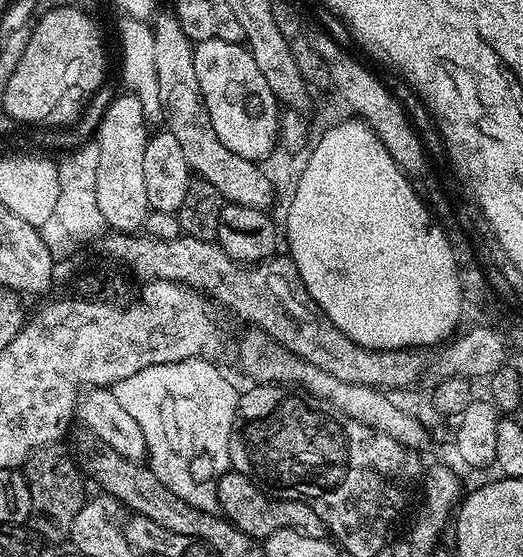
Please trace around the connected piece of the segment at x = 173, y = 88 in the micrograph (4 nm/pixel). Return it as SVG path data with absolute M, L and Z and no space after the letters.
M161 16L152 24L156 46L156 82L160 82L160 102L168 131L176 134L176 142L180 142L184 158L188 158L191 173L212 182L212 186L220 190L223 201L269 209L269 204L273 205L276 200L272 182L264 178L261 167L255 161L232 154L232 150L228 150L228 146L216 138L216 130L212 130L212 118L208 118L208 110L200 94L200 81L196 79L194 44L184 34L177 16Z

